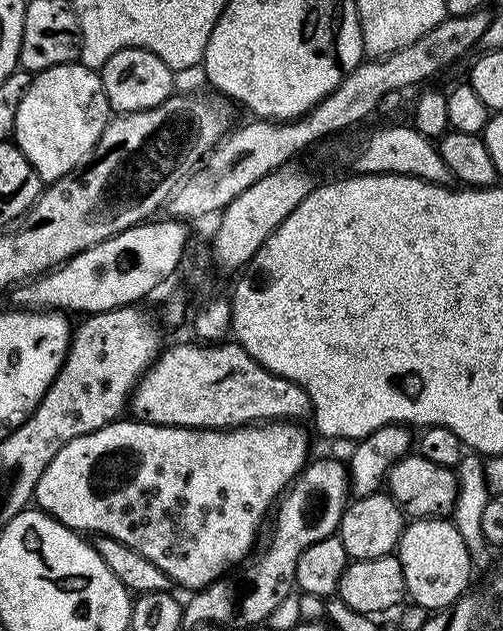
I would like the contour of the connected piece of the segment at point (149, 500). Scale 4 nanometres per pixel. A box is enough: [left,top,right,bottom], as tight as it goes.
[33,420,310,592]

